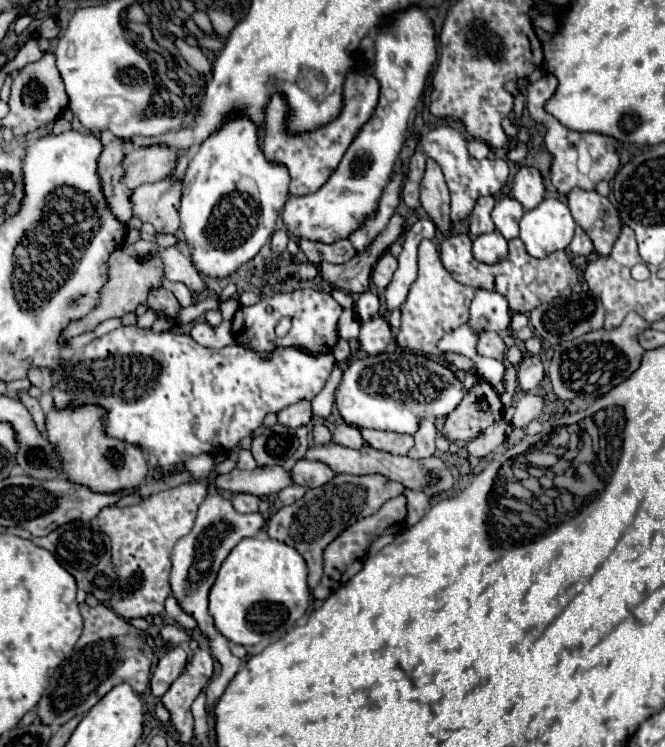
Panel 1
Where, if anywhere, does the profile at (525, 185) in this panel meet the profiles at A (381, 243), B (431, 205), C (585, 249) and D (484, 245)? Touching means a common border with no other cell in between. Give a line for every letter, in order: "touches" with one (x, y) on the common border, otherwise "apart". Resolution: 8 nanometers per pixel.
A: apart
B: apart
C: apart
D: apart

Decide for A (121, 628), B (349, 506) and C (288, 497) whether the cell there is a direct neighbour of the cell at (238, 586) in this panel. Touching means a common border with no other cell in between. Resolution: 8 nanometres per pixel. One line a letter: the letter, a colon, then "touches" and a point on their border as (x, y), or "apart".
A: apart
B: touches (298, 553)
C: apart

